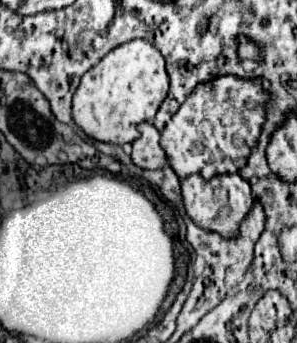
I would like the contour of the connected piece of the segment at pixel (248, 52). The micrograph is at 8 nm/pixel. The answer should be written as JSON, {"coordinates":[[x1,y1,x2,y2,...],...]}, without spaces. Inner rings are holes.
{"coordinates":[[239,35,237,37,237,57,239,61,263,61,263,55,261,55,261,45,245,35]]}

